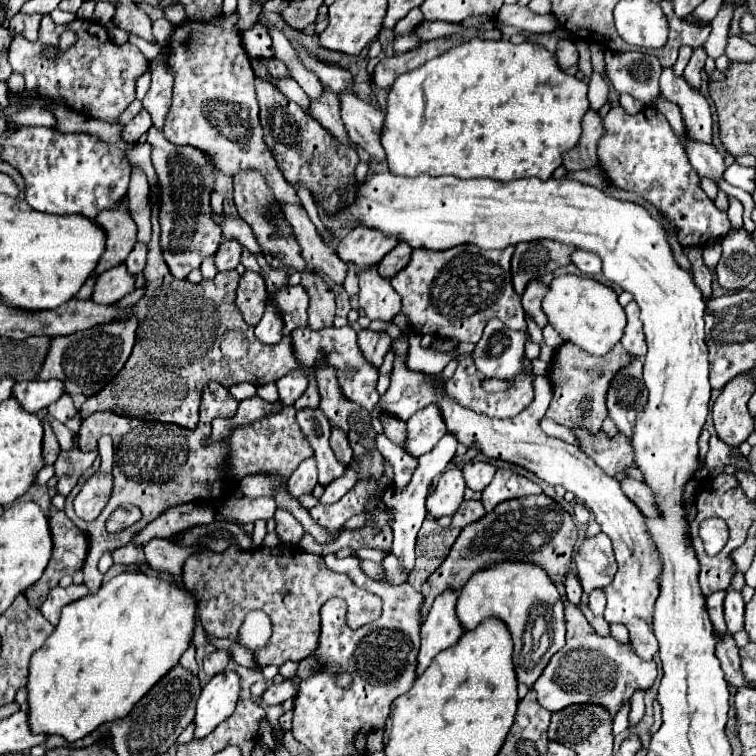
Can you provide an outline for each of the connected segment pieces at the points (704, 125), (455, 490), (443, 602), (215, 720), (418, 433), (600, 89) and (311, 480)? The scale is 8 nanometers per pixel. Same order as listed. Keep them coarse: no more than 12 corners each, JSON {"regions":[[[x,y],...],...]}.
{"regions":[[[663,69],[659,87],[679,105],[687,137],[711,143],[703,93]],[[447,469],[425,501],[435,519],[463,503],[461,471]],[[441,595],[421,625],[417,675],[457,645],[457,595]],[[215,675],[201,691],[195,739],[207,737],[239,699],[239,677]],[[429,405],[407,421],[403,449],[417,459],[443,435],[439,411]],[[593,72],[589,83],[589,107],[607,103],[607,81]],[[309,457],[289,477],[287,493],[311,493],[317,485],[315,457]]]}

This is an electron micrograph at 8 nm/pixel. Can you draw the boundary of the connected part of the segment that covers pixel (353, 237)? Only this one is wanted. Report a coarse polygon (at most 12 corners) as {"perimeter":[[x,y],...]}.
{"perimeter":[[367,227],[351,229],[337,257],[355,273],[375,267],[393,247]]}

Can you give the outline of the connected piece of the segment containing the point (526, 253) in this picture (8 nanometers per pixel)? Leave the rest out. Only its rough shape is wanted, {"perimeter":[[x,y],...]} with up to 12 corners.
{"perimeter":[[551,239],[519,243],[511,281],[521,295],[531,279],[567,265],[573,247]]}

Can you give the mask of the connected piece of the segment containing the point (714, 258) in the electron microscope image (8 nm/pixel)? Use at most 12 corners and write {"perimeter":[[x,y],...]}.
{"perimeter":[[723,237],[711,239],[703,249],[703,261],[711,271],[721,259]]}

